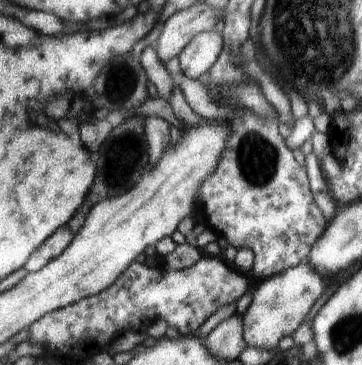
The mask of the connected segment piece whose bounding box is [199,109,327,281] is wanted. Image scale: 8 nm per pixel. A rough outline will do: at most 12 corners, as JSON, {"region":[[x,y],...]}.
{"region":[[244,109],[199,194],[271,278],[327,222],[278,122]]}

